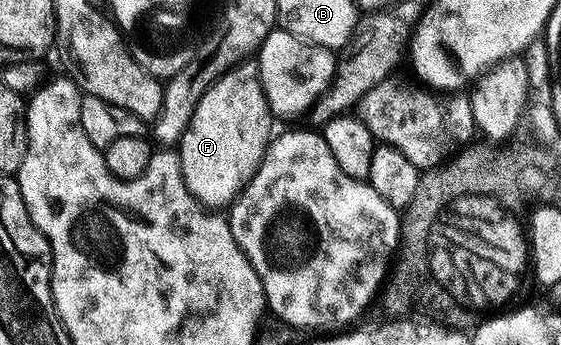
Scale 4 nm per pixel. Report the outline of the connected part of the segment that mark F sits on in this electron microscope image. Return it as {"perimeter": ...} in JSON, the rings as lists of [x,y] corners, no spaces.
{"perimeter":[[[244,60],[226,70],[207,89],[205,96],[201,96],[177,143],[179,172],[189,192],[198,202],[208,208],[223,208],[238,195],[256,157],[251,134],[265,129],[267,118],[269,119],[267,101],[254,61]]]}

